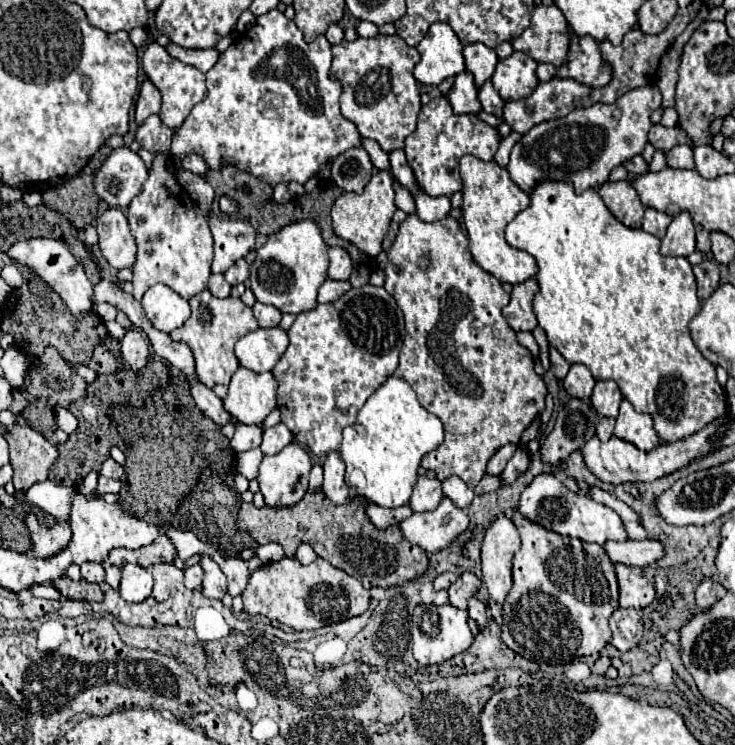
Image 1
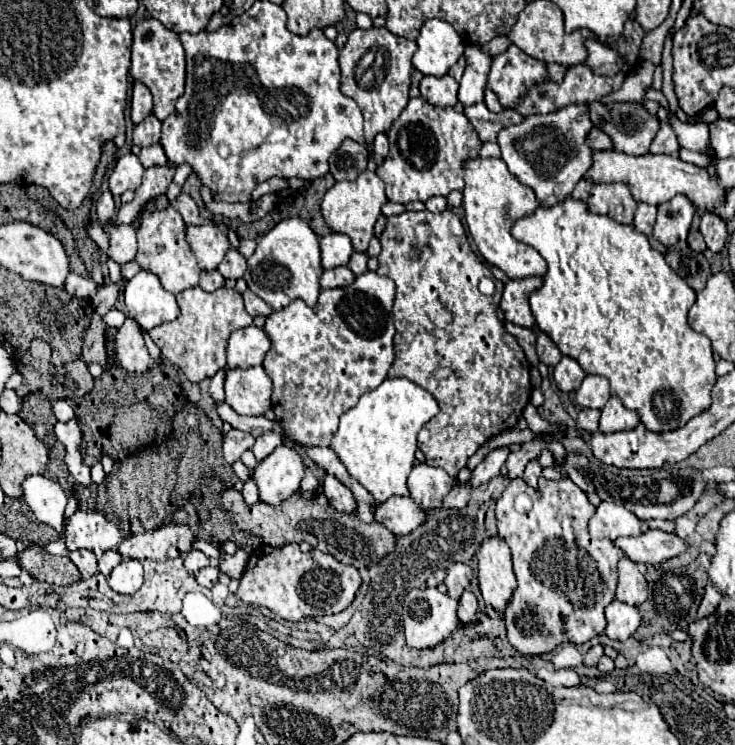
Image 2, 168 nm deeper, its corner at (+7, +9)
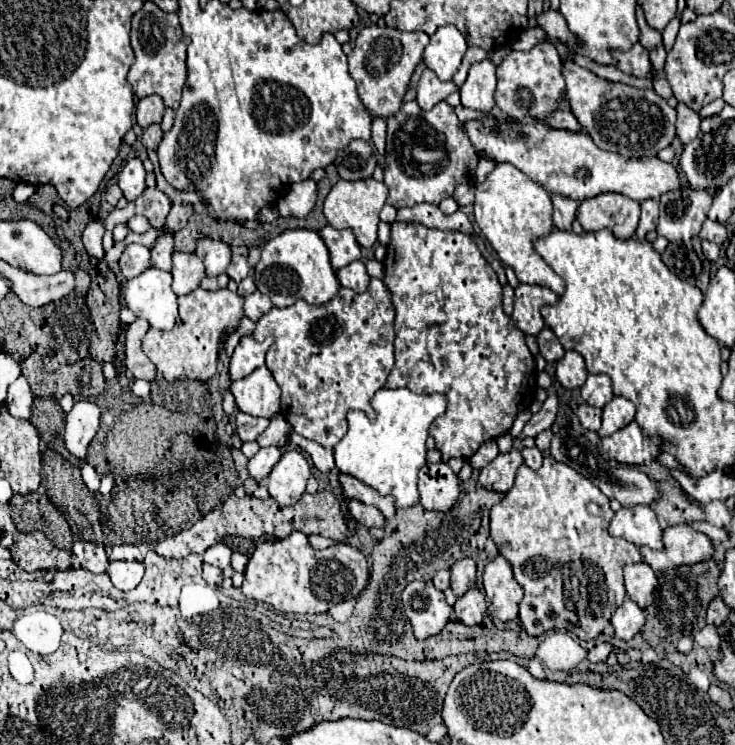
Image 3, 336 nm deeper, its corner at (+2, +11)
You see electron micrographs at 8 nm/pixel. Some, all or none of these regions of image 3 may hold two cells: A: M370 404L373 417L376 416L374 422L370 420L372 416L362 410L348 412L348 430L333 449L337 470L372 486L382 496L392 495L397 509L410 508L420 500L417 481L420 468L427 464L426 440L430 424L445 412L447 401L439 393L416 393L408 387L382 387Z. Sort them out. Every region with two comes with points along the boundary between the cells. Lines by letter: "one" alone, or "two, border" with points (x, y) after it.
A: one

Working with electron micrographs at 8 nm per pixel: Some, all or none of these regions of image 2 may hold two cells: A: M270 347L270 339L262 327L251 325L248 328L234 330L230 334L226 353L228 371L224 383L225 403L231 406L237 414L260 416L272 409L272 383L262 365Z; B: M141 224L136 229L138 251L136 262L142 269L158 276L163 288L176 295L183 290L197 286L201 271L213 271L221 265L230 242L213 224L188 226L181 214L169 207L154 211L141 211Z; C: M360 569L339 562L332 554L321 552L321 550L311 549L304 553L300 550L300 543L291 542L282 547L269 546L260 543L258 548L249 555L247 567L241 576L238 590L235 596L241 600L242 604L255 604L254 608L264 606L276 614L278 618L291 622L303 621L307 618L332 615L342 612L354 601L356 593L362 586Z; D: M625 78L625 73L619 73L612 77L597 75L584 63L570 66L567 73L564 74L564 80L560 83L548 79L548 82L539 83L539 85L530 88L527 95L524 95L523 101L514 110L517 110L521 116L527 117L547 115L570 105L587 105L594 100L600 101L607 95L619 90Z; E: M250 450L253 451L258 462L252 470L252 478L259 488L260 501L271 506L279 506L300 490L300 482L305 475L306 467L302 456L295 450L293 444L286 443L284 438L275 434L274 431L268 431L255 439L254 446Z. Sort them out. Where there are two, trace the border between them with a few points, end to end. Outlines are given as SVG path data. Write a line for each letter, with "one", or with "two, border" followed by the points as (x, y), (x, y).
A: two, border (261, 365), (253, 365), (244, 369), (239, 367), (228, 369)
B: two, border (186, 225), (184, 230), (185, 241), (190, 247), (197, 265), (202, 270)
C: one
D: one
E: two, border (285, 442), (277, 445), (258, 463)

